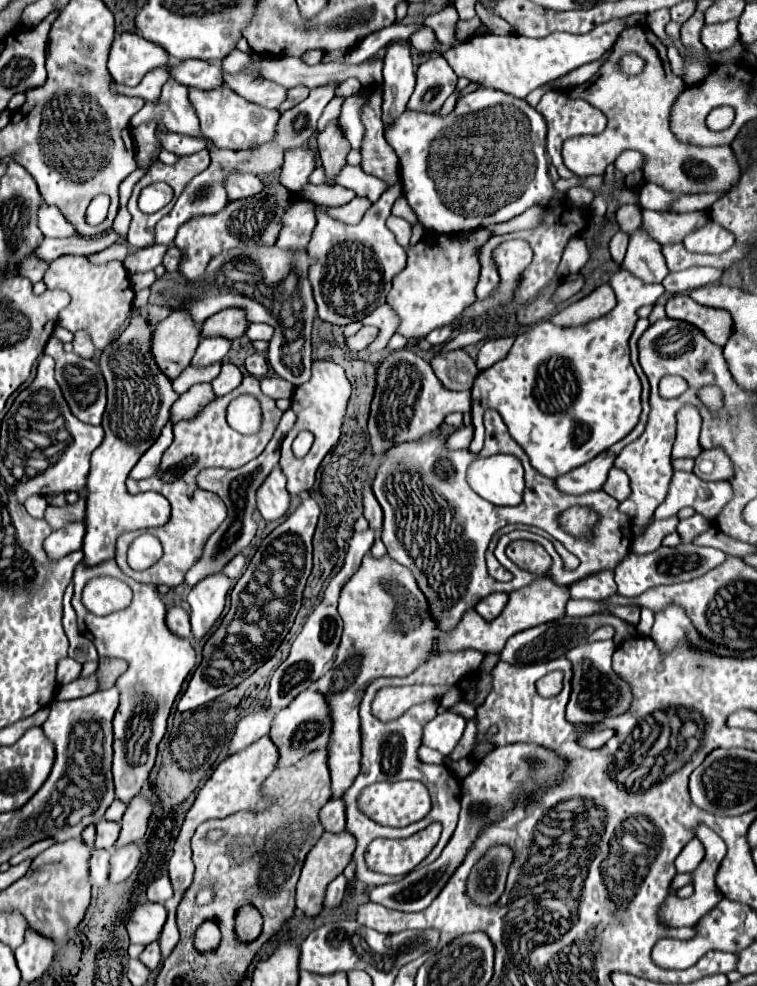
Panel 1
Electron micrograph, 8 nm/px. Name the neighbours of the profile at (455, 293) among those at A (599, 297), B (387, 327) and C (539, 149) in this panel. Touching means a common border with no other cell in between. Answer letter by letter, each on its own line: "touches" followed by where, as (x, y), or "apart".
A: apart
B: touches (394, 313)
C: touches (442, 233)

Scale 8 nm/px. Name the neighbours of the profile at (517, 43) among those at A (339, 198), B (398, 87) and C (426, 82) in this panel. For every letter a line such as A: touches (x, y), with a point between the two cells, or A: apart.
A: apart
B: apart
C: touches (449, 65)

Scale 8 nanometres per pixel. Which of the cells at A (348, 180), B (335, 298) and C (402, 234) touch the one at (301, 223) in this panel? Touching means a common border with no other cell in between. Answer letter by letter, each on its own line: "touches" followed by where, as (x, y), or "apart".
A: apart
B: touches (313, 229)
C: apart

